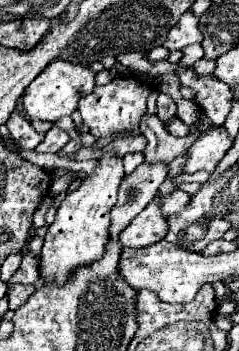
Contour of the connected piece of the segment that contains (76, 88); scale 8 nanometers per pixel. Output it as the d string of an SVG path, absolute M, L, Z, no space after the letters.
M52 60L26 88L22 96L22 106L24 112L30 120L46 120L46 122L56 122L62 116L70 116L76 110L78 98L90 94L94 88L94 72L88 66L80 64L68 64L64 60Z

